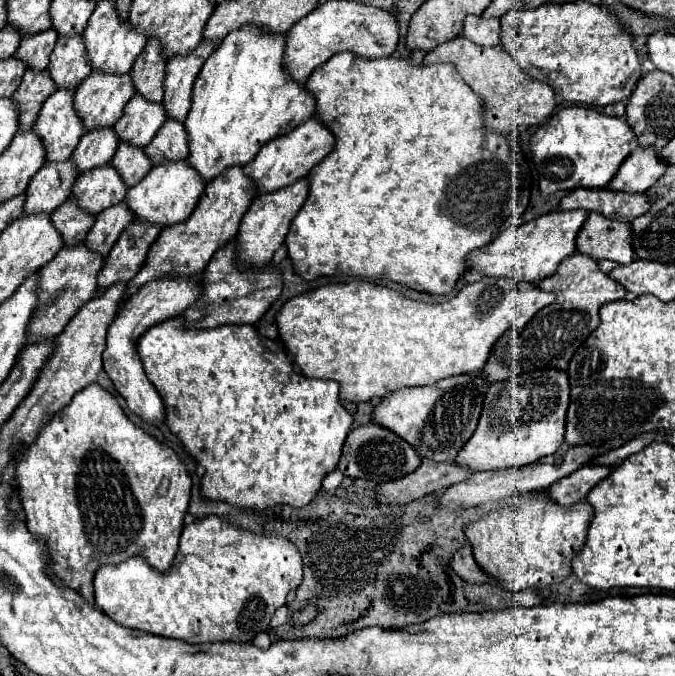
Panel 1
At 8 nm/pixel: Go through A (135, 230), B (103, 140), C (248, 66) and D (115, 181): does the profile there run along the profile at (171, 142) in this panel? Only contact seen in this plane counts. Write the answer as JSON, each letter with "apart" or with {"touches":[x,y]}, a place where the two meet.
{"A":"apart","B":"apart","C":{"touches":[187,140]},"D":"apart"}

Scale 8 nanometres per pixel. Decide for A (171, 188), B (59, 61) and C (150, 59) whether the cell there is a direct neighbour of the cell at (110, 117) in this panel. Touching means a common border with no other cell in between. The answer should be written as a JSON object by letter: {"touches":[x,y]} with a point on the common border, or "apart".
{"A":"apart","B":{"touches":[83,80]},"C":{"touches":[132,82]}}

